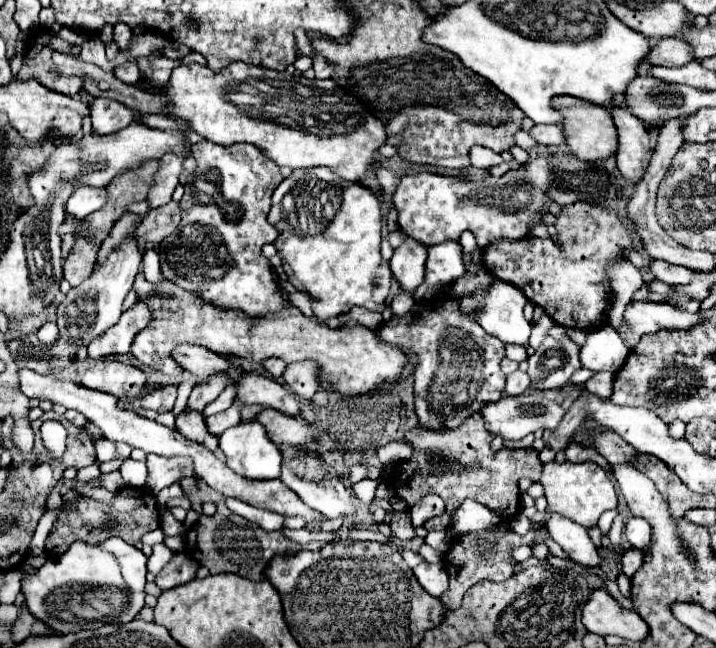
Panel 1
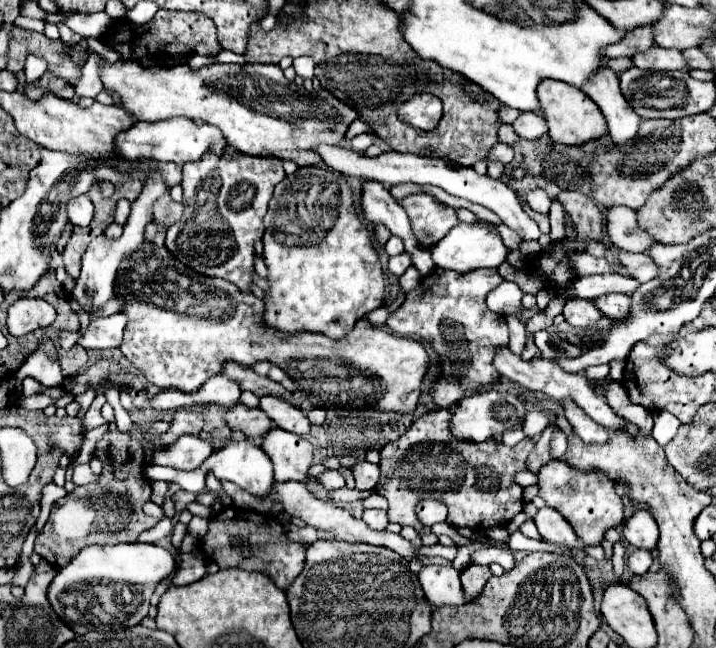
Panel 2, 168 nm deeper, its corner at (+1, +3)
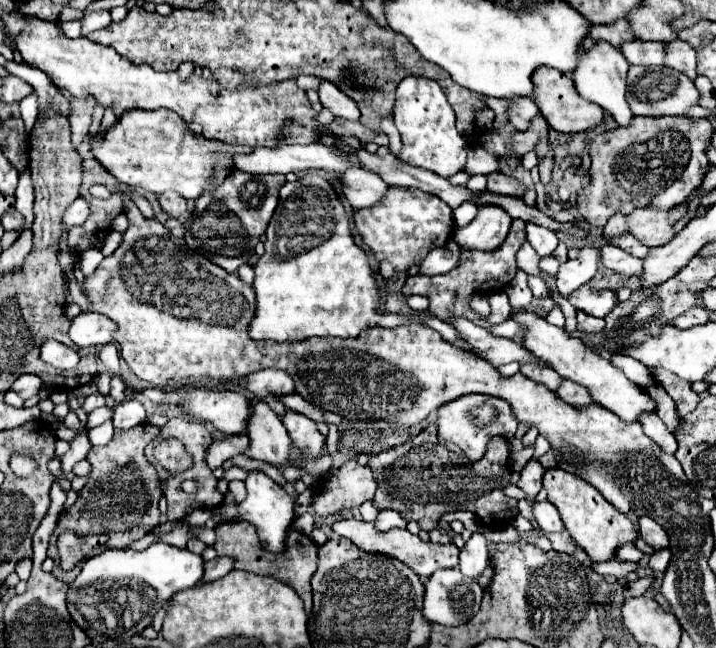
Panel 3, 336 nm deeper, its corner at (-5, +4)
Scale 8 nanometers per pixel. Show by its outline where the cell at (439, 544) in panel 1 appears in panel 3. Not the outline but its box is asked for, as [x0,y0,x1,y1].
[457,532,489,580]

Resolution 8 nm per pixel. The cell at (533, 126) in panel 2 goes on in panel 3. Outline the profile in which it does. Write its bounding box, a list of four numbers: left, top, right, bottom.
[507,98,539,130]

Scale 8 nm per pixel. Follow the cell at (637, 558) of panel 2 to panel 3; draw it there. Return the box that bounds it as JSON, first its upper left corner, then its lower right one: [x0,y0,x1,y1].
[649,548,671,572]

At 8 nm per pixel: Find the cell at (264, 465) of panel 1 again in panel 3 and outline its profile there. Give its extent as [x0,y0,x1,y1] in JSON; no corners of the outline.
[188,472,295,554]

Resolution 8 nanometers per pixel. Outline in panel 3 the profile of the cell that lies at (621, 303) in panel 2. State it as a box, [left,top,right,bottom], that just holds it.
[567,284,617,318]

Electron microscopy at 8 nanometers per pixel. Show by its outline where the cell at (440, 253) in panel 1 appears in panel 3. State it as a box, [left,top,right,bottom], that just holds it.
[455,204,513,250]

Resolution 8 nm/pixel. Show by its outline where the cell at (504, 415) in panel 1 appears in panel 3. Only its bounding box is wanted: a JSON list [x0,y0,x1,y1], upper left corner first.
[437,394,517,462]

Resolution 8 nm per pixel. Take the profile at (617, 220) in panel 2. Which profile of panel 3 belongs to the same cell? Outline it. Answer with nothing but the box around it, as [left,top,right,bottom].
[603,214,627,238]

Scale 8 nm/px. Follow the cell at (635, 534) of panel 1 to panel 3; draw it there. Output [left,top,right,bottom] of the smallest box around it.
[639,516,669,550]

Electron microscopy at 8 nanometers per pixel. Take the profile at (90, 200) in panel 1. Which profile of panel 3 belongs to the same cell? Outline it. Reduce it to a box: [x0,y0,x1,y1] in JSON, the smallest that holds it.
[63,198,89,228]

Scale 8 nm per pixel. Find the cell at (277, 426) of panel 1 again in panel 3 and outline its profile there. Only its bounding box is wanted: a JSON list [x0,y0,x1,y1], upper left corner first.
[181,388,251,436]

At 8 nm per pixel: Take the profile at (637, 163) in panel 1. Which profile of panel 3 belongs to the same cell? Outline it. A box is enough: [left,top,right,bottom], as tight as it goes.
[571,42,633,126]

